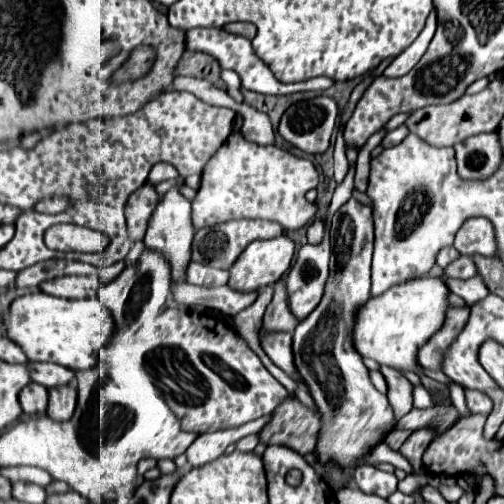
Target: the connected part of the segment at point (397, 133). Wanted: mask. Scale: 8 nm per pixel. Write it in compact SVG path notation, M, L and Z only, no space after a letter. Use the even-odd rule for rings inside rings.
M398 126L396 130L392 130L392 132L386 134L386 138L382 140L382 146L384 146L384 148L392 148L392 146L400 144L400 142L408 136L408 132L410 132L410 130L408 130L406 126Z

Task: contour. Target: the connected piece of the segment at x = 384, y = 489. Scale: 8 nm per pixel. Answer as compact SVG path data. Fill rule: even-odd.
M358 466L354 472L356 486L366 494L376 494L380 498L388 498L398 488L398 478L394 474L382 472L374 466Z

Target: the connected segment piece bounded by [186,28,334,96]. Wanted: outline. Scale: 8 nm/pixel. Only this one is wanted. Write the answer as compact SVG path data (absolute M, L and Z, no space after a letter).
M192 28L192 30L188 30L188 32L186 32L186 48L188 48L188 50L198 50L198 52L212 54L212 56L220 62L222 68L234 70L234 72L240 76L242 88L252 90L252 92L258 92L258 94L286 96L286 94L294 94L294 92L323 92L334 84L334 80L326 76L315 77L312 78L312 80L306 80L306 82L294 82L294 84L278 82L278 80L274 78L274 74L270 72L270 68L252 52L250 40L244 38L244 36L226 32L224 28Z

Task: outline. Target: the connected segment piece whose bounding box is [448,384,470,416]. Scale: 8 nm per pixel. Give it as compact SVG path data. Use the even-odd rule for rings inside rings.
M450 384L448 388L450 388L450 400L452 400L454 408L456 408L462 416L470 414L468 408L466 408L466 402L464 402L464 388L458 388L456 384Z

